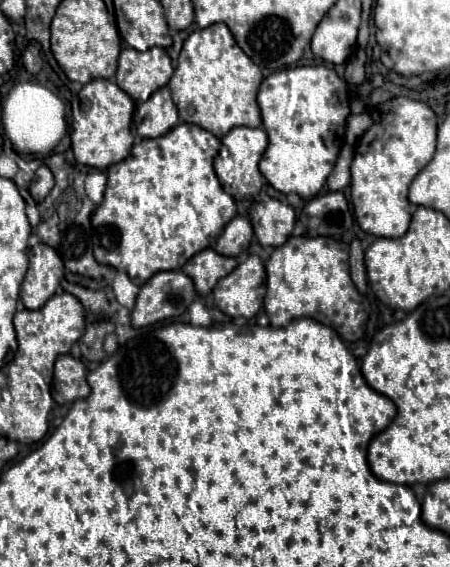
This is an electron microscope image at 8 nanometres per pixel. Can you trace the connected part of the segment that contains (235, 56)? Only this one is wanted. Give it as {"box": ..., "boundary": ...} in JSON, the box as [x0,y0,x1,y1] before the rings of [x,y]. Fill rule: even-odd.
{"box":[169,23,261,139],"boundary":[[[215,23],[207,29],[193,31],[185,39],[169,89],[183,123],[197,125],[221,139],[233,127],[261,125],[261,111],[257,105],[261,79],[261,69],[241,51],[229,27],[225,23]]]}

